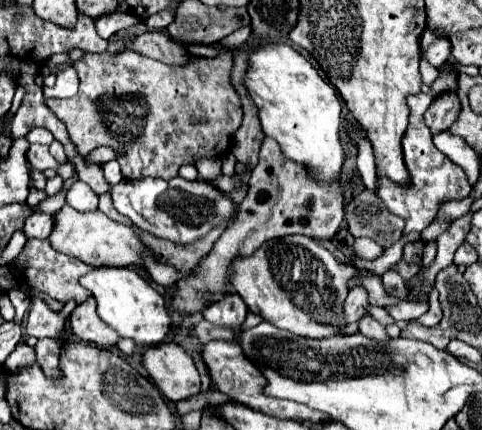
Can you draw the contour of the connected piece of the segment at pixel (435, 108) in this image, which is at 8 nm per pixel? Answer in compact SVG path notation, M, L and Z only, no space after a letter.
M445 93L433 101L433 105L425 111L425 123L429 125L431 135L437 135L441 131L447 131L453 125L453 119L457 119L461 111L457 93Z

